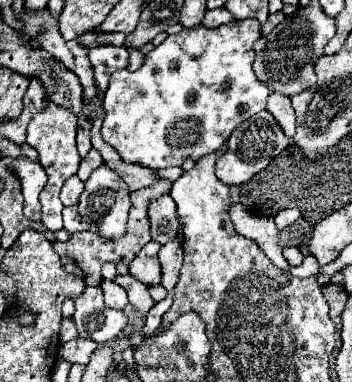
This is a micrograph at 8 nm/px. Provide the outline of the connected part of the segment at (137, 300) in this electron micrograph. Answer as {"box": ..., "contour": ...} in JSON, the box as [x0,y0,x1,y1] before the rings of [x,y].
{"box":[113,275,153,315],"contour":[[[115,275],[113,281],[127,291],[129,303],[135,307],[137,313],[143,315],[153,307],[153,299],[149,295],[149,289],[141,281],[137,281],[133,275]]]}

